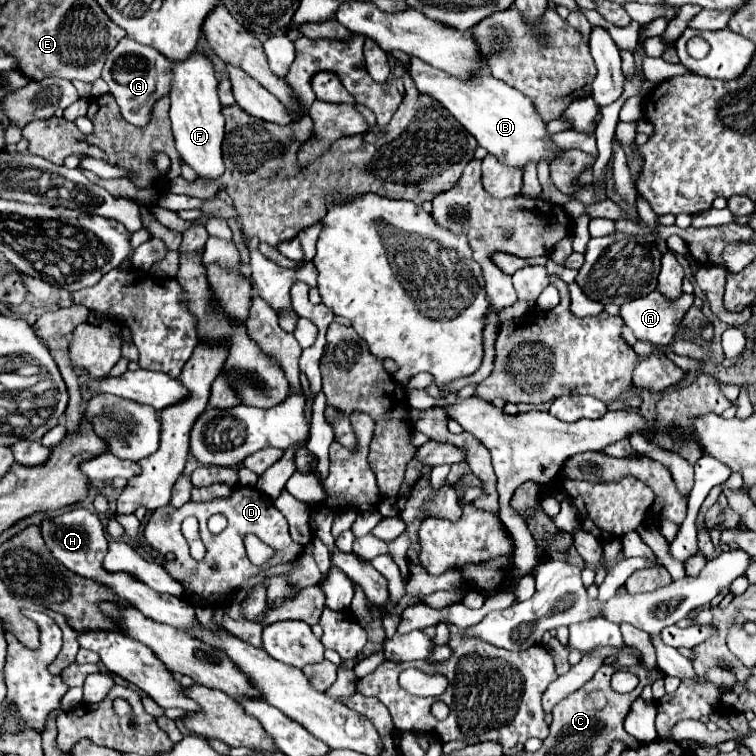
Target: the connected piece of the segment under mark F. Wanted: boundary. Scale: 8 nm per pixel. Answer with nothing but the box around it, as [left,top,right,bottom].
[171,53,225,181]

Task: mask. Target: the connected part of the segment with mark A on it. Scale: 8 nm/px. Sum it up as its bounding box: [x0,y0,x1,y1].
[619,291,691,345]

